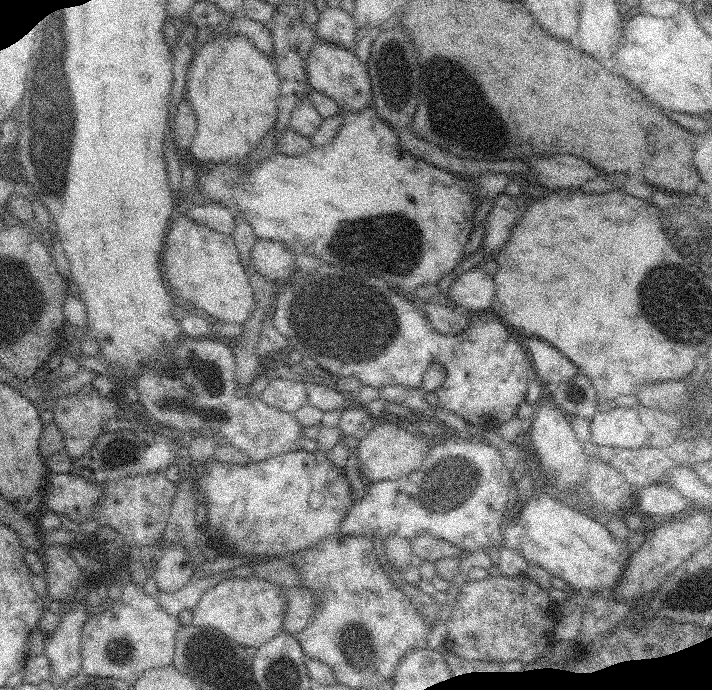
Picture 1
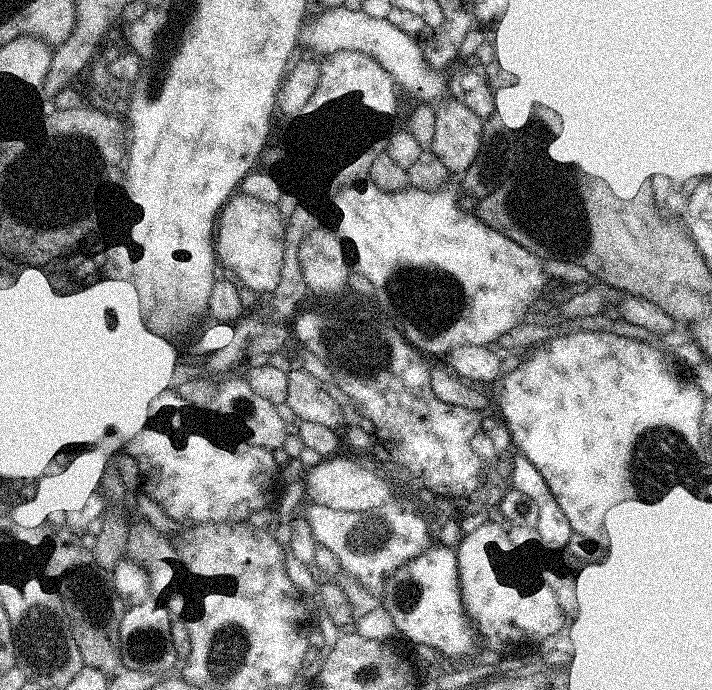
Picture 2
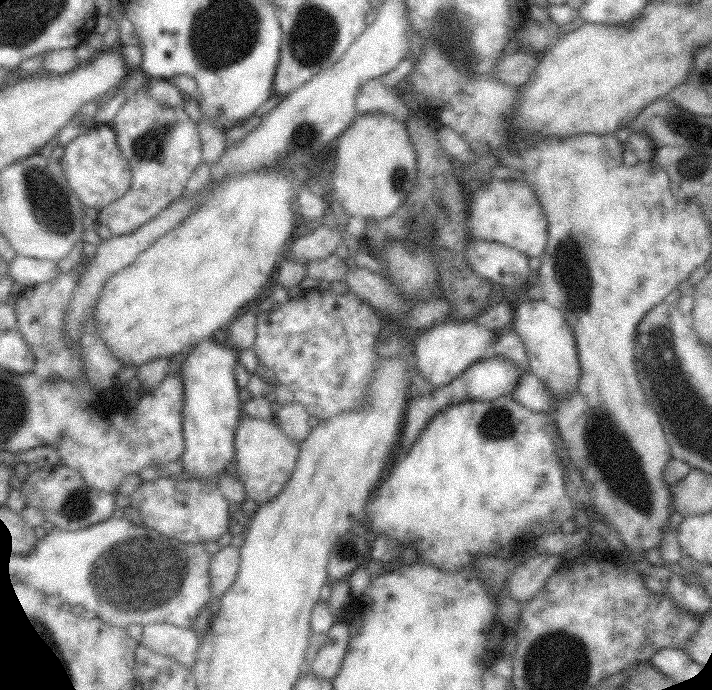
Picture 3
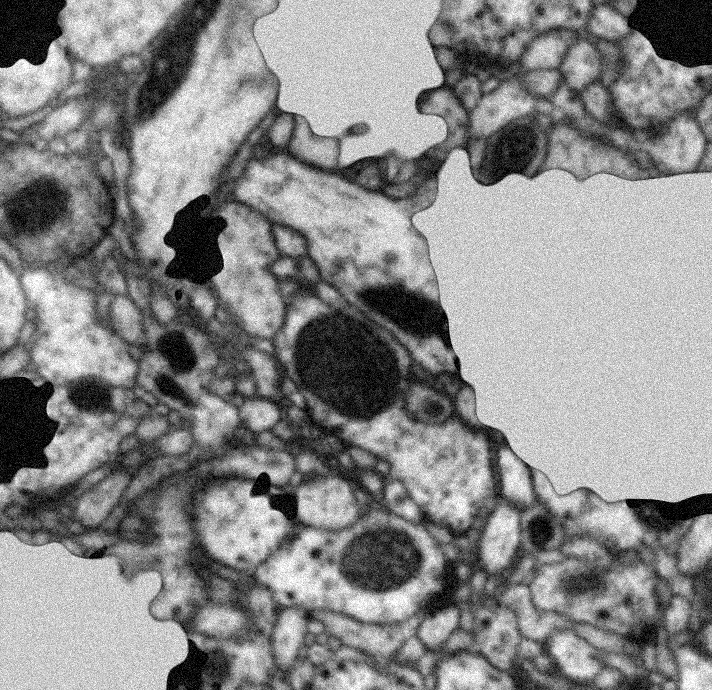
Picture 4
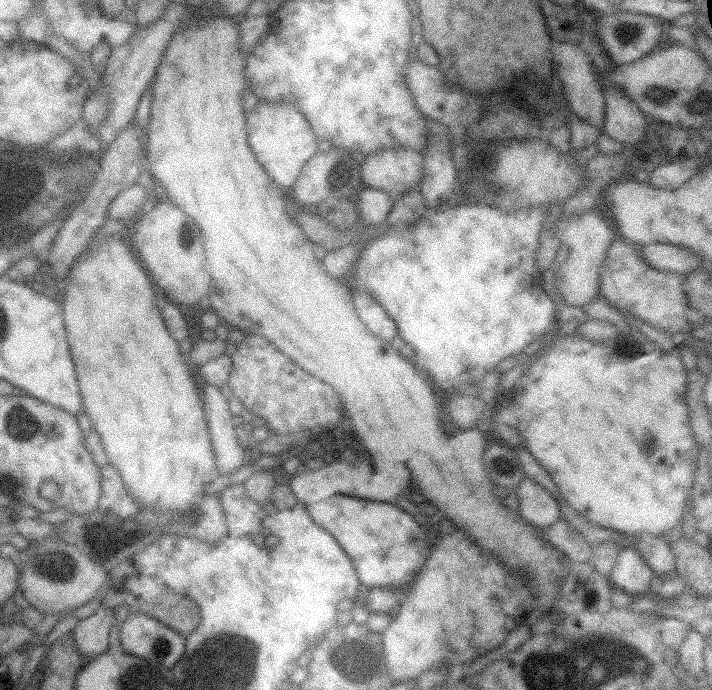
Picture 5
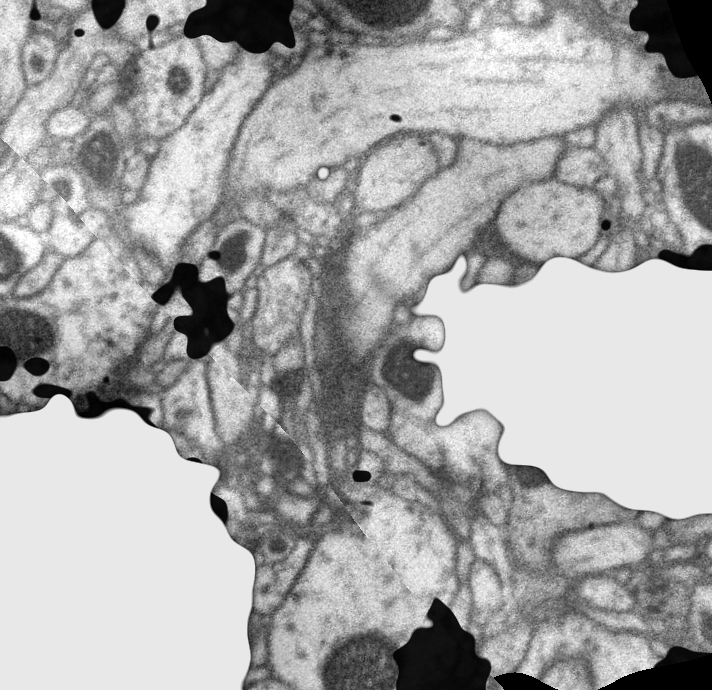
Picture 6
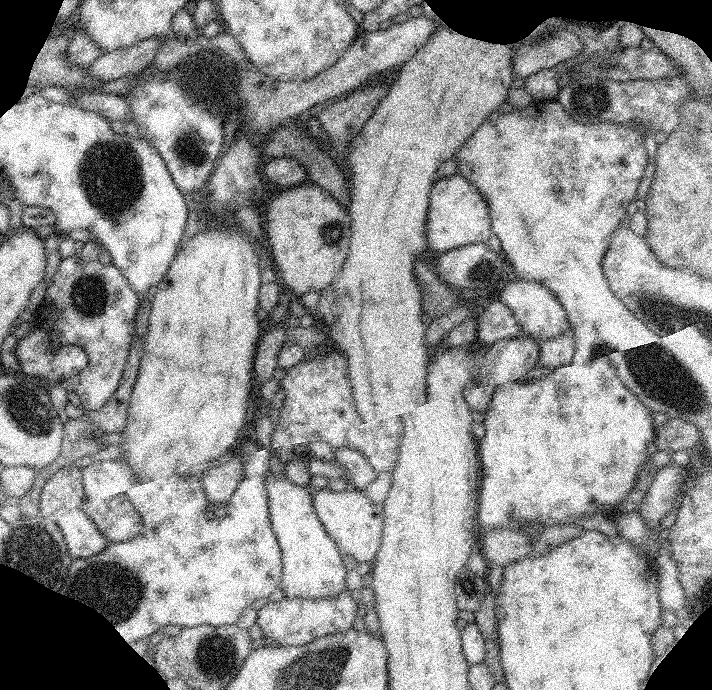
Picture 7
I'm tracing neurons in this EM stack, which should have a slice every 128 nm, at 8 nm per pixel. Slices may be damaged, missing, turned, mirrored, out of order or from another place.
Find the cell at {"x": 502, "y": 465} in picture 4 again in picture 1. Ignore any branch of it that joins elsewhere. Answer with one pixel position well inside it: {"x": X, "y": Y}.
{"x": 550, "y": 366}

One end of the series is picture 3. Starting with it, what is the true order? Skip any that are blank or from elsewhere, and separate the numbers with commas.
3, 7, 5, 6, 2, 1, 4

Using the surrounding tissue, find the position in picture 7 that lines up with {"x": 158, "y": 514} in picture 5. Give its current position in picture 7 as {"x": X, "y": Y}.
{"x": 150, "y": 442}

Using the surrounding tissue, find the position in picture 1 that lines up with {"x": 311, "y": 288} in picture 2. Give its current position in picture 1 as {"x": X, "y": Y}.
{"x": 283, "y": 291}

